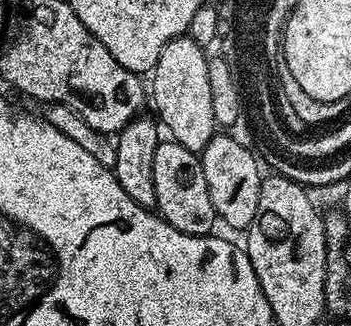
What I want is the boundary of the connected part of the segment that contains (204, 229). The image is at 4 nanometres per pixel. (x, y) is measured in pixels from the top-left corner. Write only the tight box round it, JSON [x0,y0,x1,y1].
[152,139,216,237]

